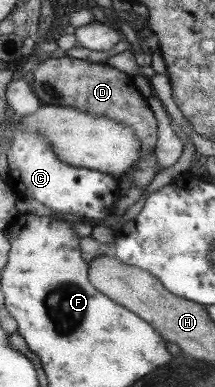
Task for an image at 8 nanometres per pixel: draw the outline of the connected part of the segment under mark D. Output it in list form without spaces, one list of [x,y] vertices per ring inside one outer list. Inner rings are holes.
[[[65,55],[60,58],[48,58],[38,65],[38,69],[32,75],[33,91],[41,98],[42,105],[72,107],[130,126],[137,133],[137,139],[141,143],[138,161],[156,151],[158,121],[155,115],[152,115],[151,107],[148,107],[144,96],[134,87],[134,81],[121,70],[106,63],[92,63]]]

